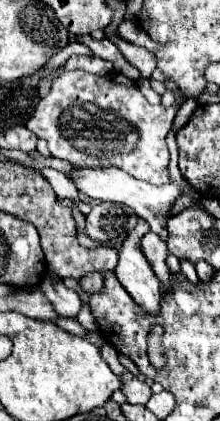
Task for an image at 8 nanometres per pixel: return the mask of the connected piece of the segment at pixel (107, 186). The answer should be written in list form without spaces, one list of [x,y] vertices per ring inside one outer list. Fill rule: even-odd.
[[[108,166],[108,168],[96,168],[96,170],[90,170],[90,168],[78,168],[72,176],[72,182],[76,184],[76,188],[80,192],[84,192],[86,196],[94,198],[94,200],[110,200],[110,202],[118,202],[118,204],[126,204],[130,206],[140,218],[144,218],[148,224],[150,224],[150,230],[156,232],[162,240],[166,240],[166,222],[168,222],[168,216],[170,216],[170,206],[174,206],[174,202],[178,198],[182,198],[184,194],[198,200],[200,194],[198,190],[194,190],[192,186],[176,186],[176,184],[166,184],[166,186],[154,186],[154,184],[148,184],[148,182],[142,182],[142,180],[136,180],[134,176],[114,168],[114,166]]]

